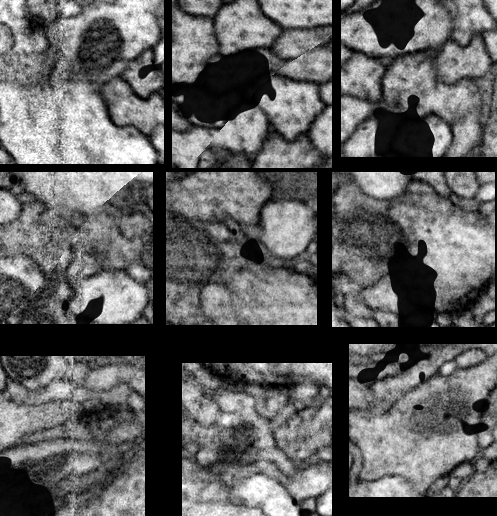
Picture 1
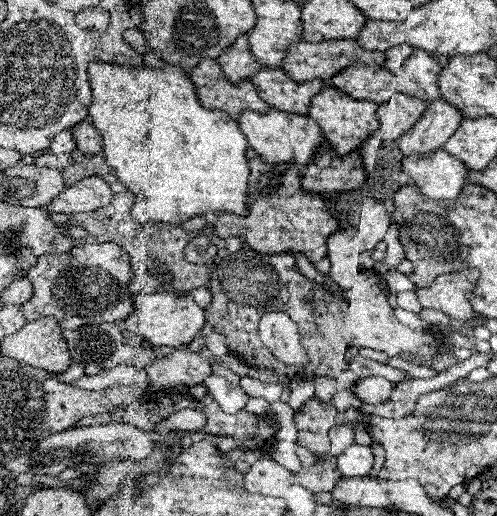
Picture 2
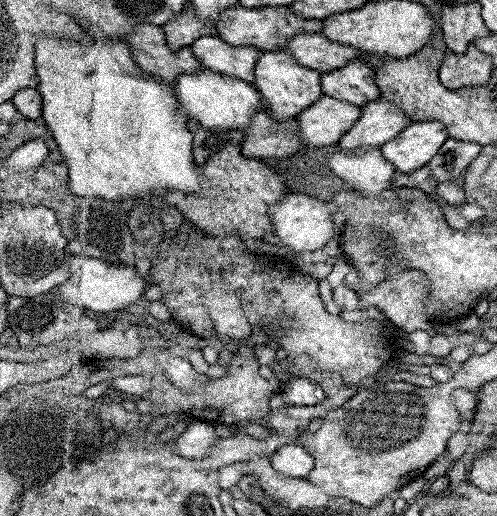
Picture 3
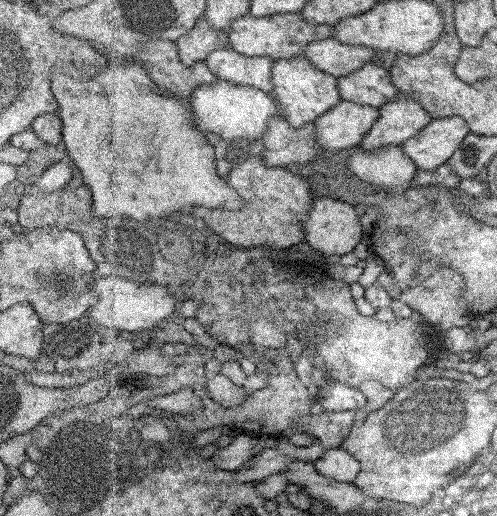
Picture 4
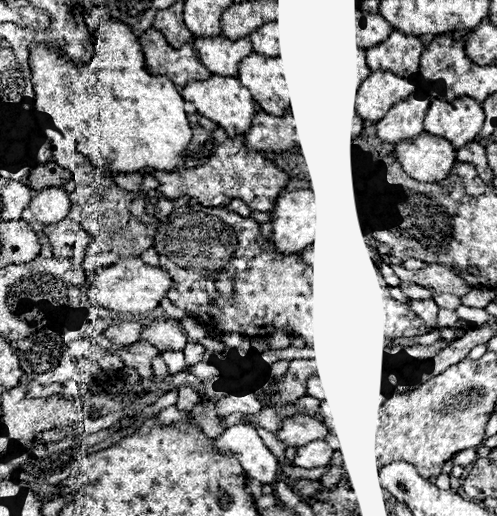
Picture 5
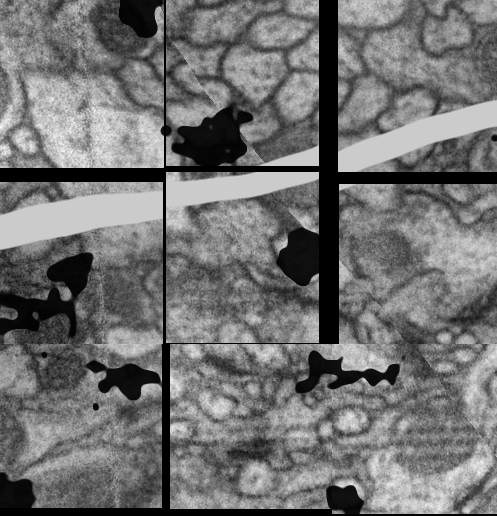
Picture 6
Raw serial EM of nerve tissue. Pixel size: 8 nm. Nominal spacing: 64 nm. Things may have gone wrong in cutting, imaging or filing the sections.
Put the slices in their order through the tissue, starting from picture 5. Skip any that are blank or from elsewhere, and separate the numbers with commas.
5, 1, 2, 6, 3, 4

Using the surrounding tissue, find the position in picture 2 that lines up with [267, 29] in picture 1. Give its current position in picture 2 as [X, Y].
[355, 19]

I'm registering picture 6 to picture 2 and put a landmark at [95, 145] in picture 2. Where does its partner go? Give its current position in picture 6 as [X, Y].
[35, 146]

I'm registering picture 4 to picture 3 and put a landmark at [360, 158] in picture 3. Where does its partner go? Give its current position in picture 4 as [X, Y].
[382, 159]

